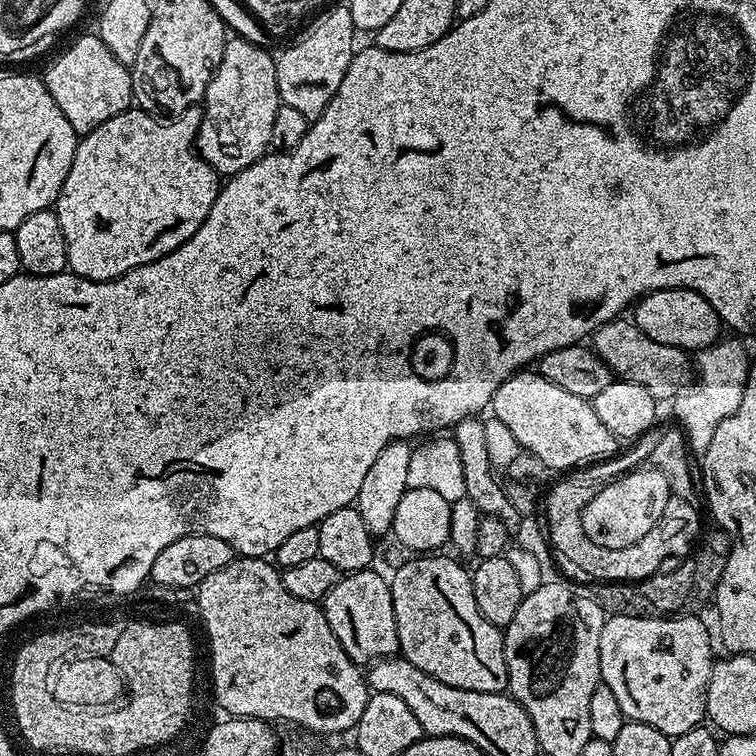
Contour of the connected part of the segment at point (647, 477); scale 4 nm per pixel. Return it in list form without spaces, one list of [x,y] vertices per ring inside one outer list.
[[[644,466],[637,472],[628,472],[617,480],[605,483],[598,490],[594,498],[590,498],[590,504],[586,506],[582,522],[582,530],[598,546],[606,546],[610,550],[618,550],[622,546],[634,546],[638,538],[654,527],[654,522],[662,518],[662,510],[666,510],[666,502],[669,498],[666,480],[659,470]]]

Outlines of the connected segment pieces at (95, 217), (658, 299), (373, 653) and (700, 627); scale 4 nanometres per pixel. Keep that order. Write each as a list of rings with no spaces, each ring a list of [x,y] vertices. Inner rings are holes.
[[[133,106],[127,112],[114,114],[110,122],[102,122],[94,130],[83,133],[79,137],[74,162],[70,166],[70,174],[66,174],[66,182],[62,182],[62,190],[57,198],[54,211],[58,222],[62,226],[62,238],[66,242],[66,254],[68,255],[67,271],[73,276],[81,276],[87,280],[113,280],[138,266],[146,266],[155,260],[161,260],[166,254],[178,250],[182,242],[186,242],[206,222],[206,214],[210,214],[210,206],[214,206],[214,198],[218,198],[222,187],[222,177],[216,169],[211,168],[196,150],[196,134],[200,130],[200,123],[204,117],[203,107],[188,108],[179,113],[175,118],[157,118],[153,113],[141,110]]]
[[[671,288],[658,290],[643,296],[634,305],[634,323],[646,334],[646,338],[654,338],[654,342],[662,342],[666,346],[674,346],[685,350],[709,348],[722,336],[720,315],[702,298],[702,294],[693,288]]]
[[[371,567],[360,572],[341,575],[340,581],[326,594],[322,607],[326,614],[326,622],[330,622],[330,630],[334,630],[334,638],[346,650],[346,654],[355,664],[371,666],[377,660],[386,660],[399,653],[398,622],[394,622],[394,602],[392,601],[392,585]]]
[[[685,614],[671,618],[608,616],[605,619],[602,634],[598,638],[600,678],[618,697],[618,706],[622,706],[625,718],[646,722],[646,726],[654,726],[654,730],[662,730],[662,734],[670,738],[701,727],[706,716],[706,698],[714,655],[708,628],[700,618],[696,614]]]

